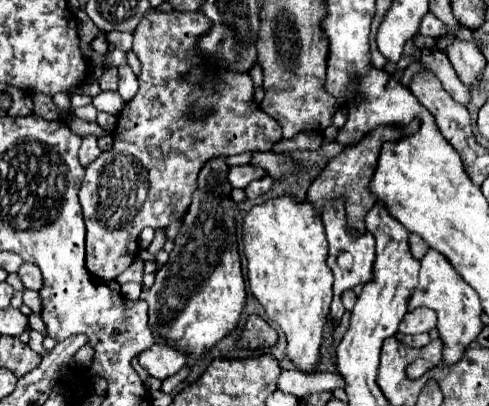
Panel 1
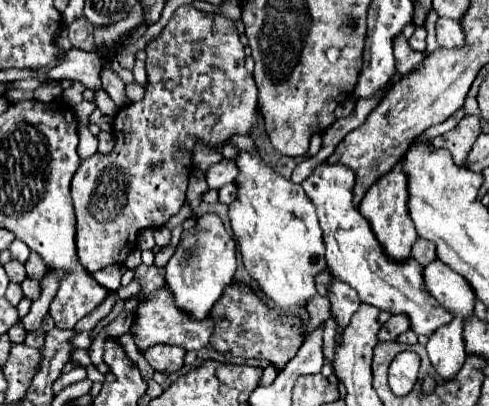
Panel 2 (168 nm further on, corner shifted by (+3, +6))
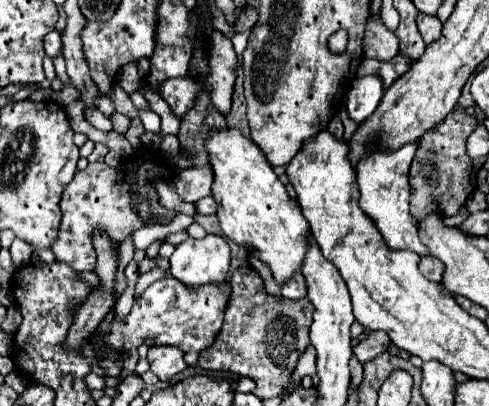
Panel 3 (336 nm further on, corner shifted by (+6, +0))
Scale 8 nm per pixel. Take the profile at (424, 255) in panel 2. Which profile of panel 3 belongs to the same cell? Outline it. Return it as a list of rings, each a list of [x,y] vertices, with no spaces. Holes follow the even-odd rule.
[[[424,256],[424,258],[420,260],[420,272],[422,272],[428,280],[432,280],[432,282],[442,282],[442,272],[444,272],[444,268],[442,268],[442,262],[440,262],[438,258],[434,258],[434,256]]]

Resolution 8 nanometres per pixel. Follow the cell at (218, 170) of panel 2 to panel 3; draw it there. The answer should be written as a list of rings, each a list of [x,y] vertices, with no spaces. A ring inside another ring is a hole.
[[[198,166],[198,168],[186,168],[176,174],[176,190],[186,202],[198,202],[204,196],[210,196],[212,192],[212,170],[210,166]]]

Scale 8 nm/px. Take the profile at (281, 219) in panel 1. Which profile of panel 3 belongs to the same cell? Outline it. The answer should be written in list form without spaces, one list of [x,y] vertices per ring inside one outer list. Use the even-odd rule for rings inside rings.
[[[240,128],[210,130],[204,142],[214,172],[212,196],[218,204],[218,220],[224,234],[234,242],[244,242],[248,254],[266,262],[282,286],[296,270],[302,268],[308,250],[308,222],[296,200],[286,194],[284,184],[274,174],[262,150],[246,138]]]

